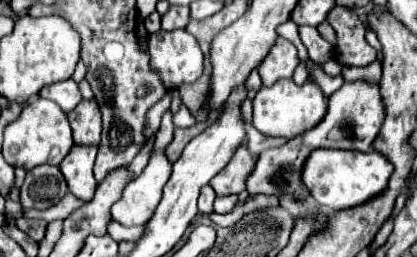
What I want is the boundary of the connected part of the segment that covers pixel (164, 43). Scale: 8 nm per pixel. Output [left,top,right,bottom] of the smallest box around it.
[148,30,202,88]

